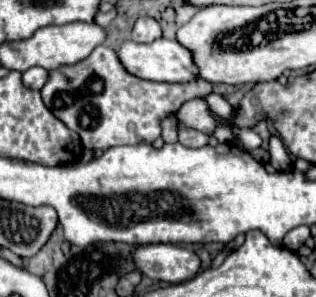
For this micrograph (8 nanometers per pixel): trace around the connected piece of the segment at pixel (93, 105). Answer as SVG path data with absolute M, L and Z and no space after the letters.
M98 45L86 59L74 63L74 65L62 65L54 71L50 71L48 81L40 89L44 105L56 115L68 129L80 135L82 145L86 149L110 149L116 145L132 145L132 143L154 143L160 137L160 119L164 115L170 115L172 111L178 111L186 101L200 99L208 93L212 93L212 83L198 79L192 83L156 83L146 81L140 77L134 77L124 69L120 59L116 59L116 51L112 47Z

